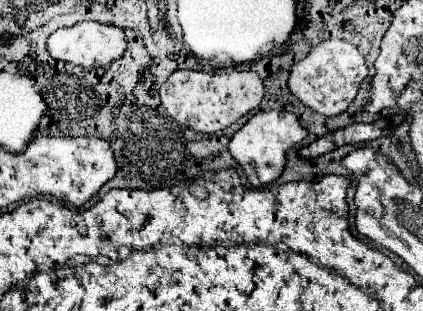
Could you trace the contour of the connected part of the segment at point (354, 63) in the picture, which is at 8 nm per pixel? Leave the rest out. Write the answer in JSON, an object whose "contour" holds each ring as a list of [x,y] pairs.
{"contour":[[[324,40],[314,46],[306,58],[293,65],[288,87],[293,95],[308,108],[322,116],[336,116],[348,108],[356,98],[360,82],[368,76],[368,66],[362,52],[346,40]]]}

